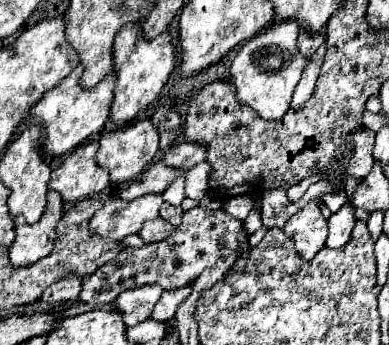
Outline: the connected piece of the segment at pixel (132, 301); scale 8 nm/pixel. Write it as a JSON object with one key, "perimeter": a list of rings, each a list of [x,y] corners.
{"perimeter":[[[144,284],[134,290],[126,290],[116,298],[116,306],[122,312],[126,326],[136,326],[152,316],[154,304],[158,302],[162,288],[158,284]]]}

